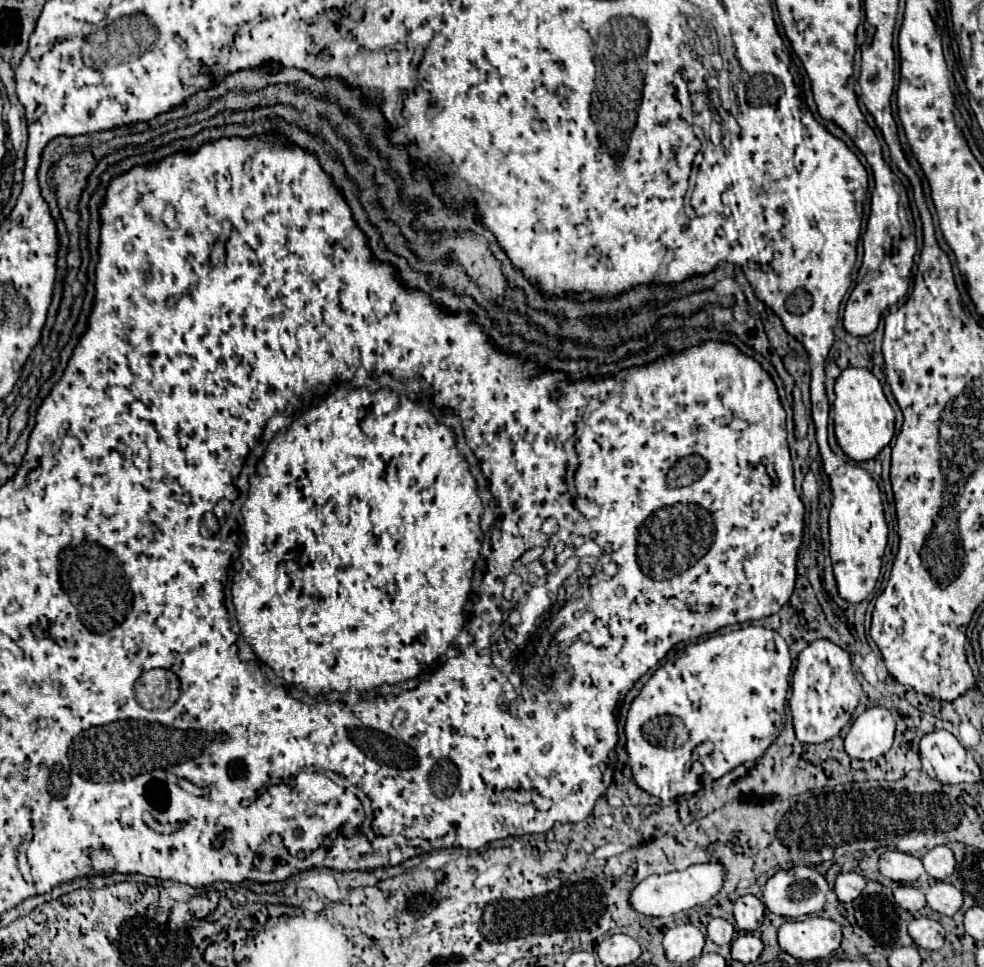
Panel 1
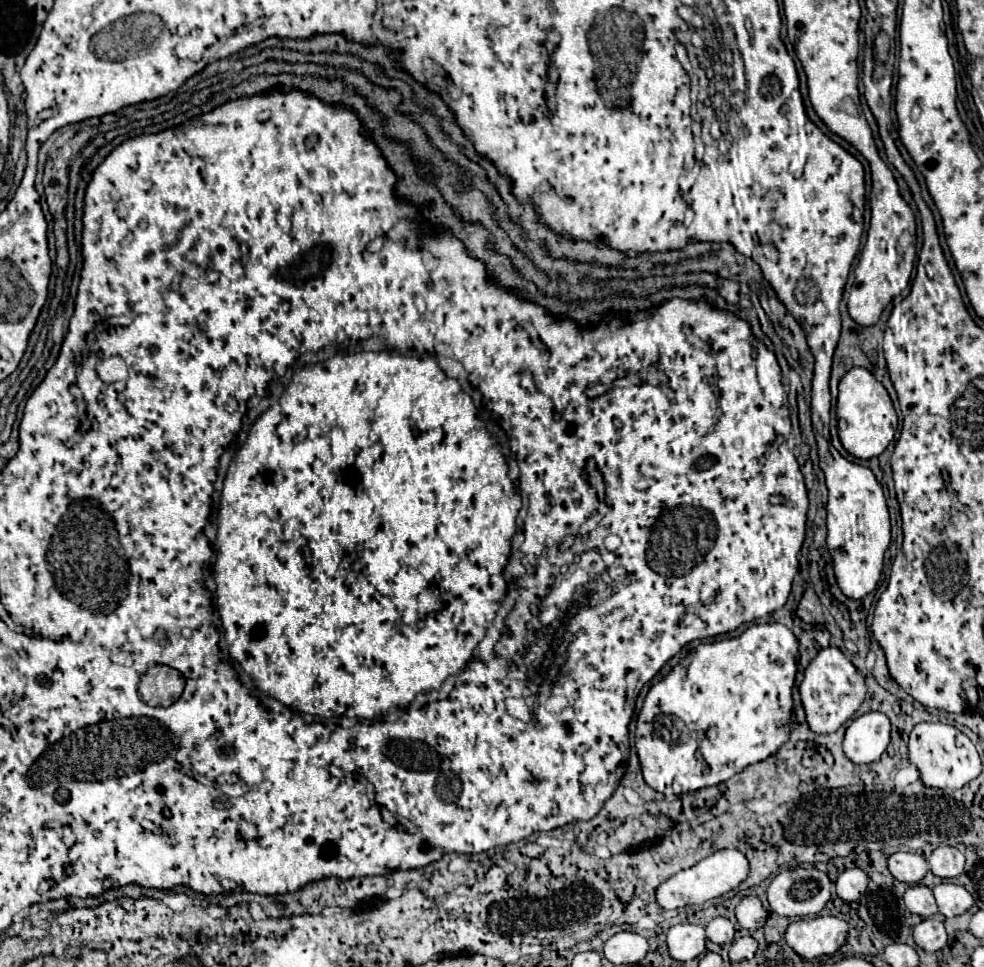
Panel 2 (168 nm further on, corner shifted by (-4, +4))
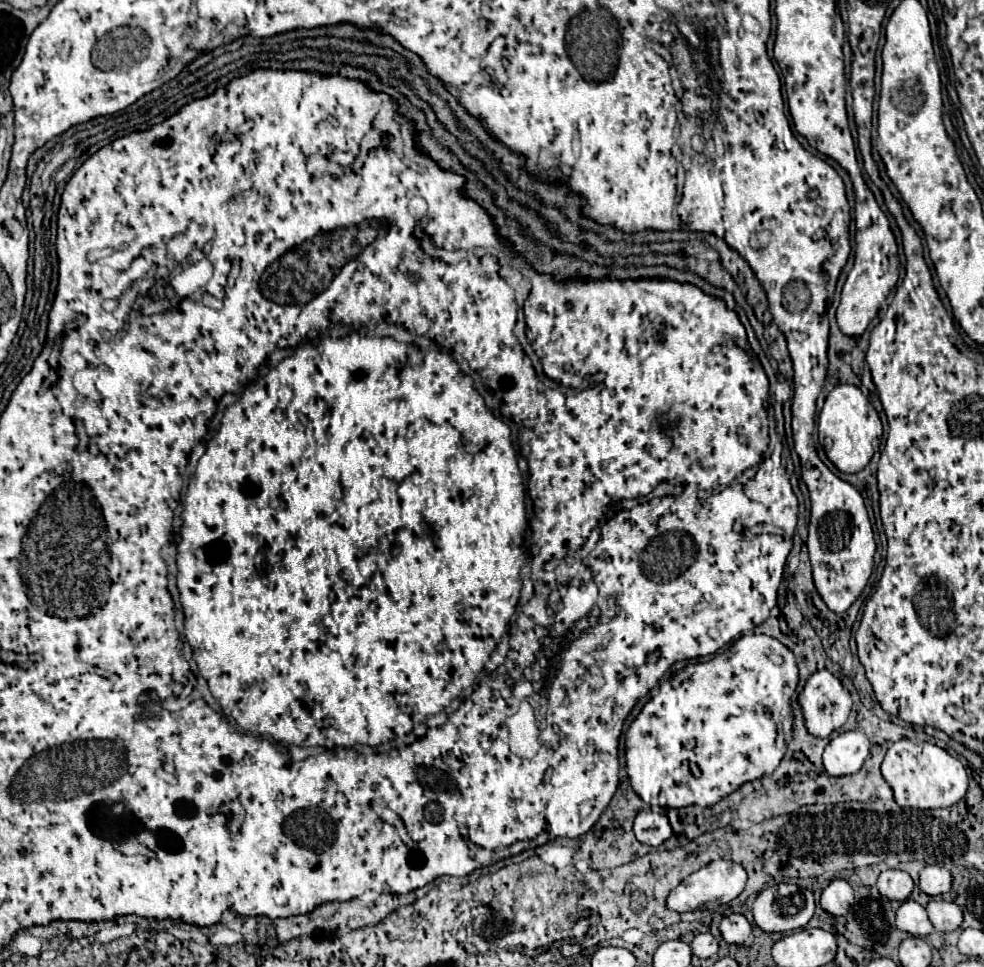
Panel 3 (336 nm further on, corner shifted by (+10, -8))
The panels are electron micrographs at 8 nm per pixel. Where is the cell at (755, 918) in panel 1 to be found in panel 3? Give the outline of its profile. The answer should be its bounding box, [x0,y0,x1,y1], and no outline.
[721,915,751,945]

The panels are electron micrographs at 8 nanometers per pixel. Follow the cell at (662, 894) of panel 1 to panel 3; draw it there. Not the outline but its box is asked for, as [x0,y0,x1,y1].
[667,861,747,911]

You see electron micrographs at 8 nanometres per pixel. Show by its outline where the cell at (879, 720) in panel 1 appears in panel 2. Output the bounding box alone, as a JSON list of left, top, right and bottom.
[843,713,891,763]

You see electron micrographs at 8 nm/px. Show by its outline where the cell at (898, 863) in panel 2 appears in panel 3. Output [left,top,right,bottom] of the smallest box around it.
[877,869,913,901]

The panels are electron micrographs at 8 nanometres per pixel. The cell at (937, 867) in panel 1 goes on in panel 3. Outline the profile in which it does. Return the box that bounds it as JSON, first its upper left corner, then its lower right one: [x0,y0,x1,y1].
[919,865,951,897]

